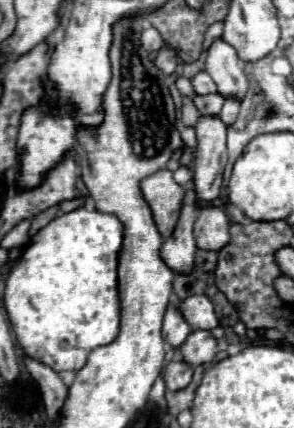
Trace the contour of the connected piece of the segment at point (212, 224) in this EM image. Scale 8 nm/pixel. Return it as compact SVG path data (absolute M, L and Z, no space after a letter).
M203 206L195 220L197 248L221 250L229 242L229 218L223 208Z

